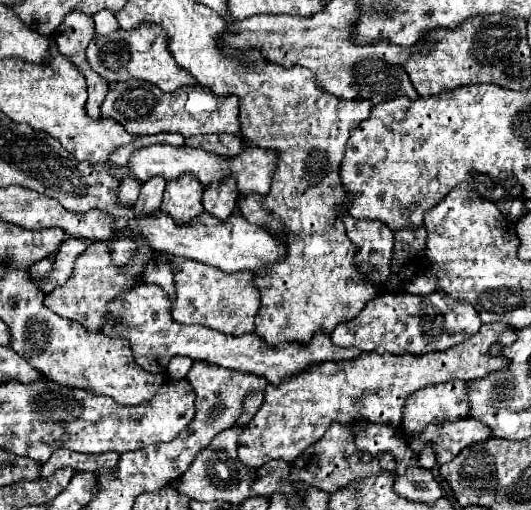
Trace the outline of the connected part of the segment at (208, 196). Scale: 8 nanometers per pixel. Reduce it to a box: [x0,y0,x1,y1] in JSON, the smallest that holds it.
[203,181,237,219]

